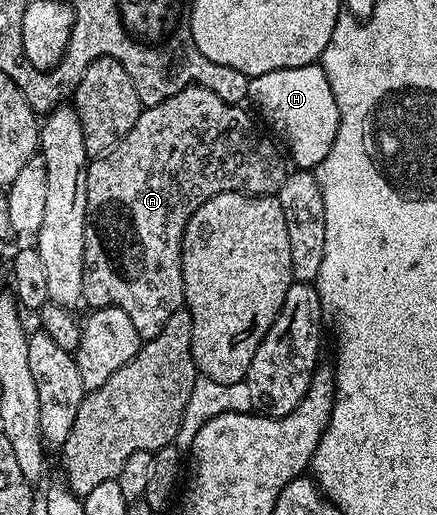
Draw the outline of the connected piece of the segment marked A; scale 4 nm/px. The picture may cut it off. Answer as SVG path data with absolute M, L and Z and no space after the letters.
M191 85L178 91L178 95L170 95L170 99L162 99L162 103L141 108L134 127L130 127L130 131L126 131L124 138L110 152L89 160L88 174L86 175L86 243L84 244L84 270L82 271L82 301L85 306L88 304L88 307L92 309L101 309L107 305L113 305L126 311L126 315L130 315L141 339L157 337L162 331L162 327L166 327L166 319L170 319L170 315L174 315L174 311L178 311L184 305L182 239L190 215L194 215L194 211L198 211L198 207L202 207L202 203L206 203L206 199L219 193L243 191L253 195L276 195L279 194L284 182L286 176L285 154L281 152L277 142L271 136L264 137L265 130L259 124L256 126L252 122L253 114L249 113L240 105L231 105L218 99L218 95L214 95L214 91L210 91L206 87Z

